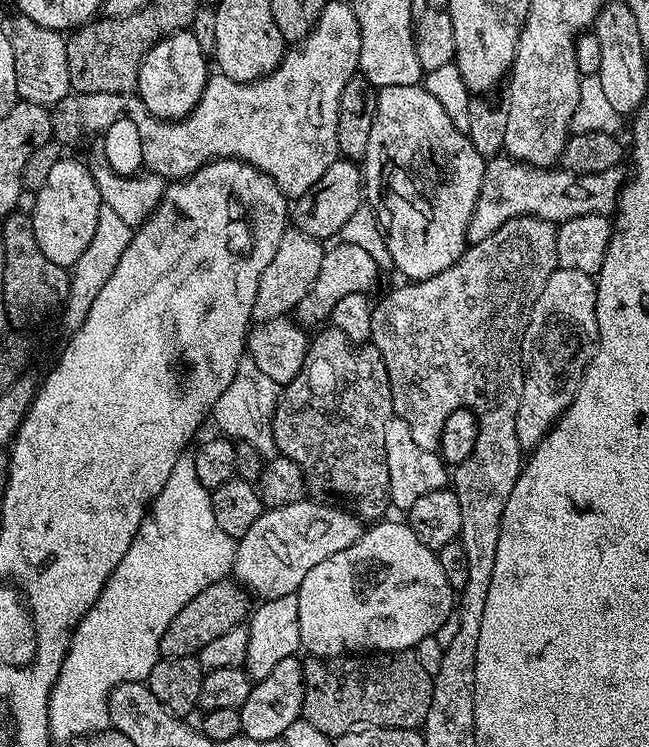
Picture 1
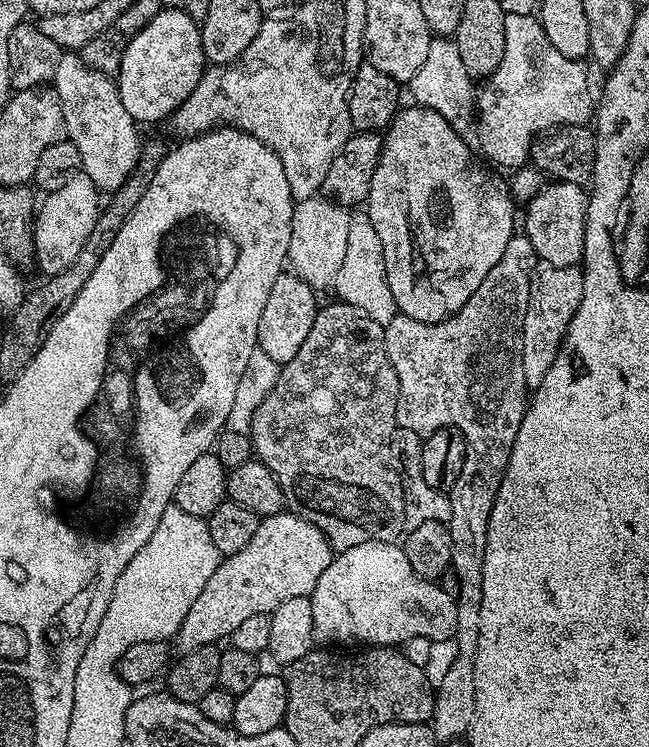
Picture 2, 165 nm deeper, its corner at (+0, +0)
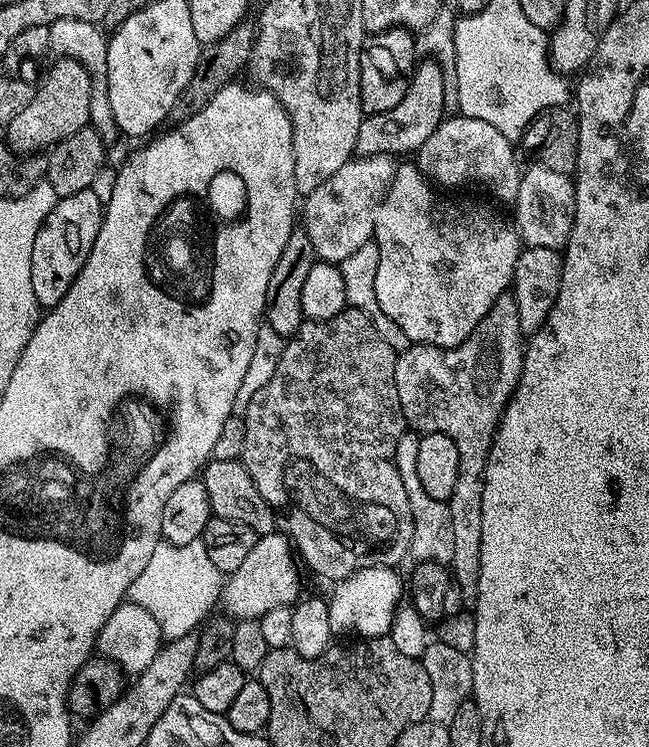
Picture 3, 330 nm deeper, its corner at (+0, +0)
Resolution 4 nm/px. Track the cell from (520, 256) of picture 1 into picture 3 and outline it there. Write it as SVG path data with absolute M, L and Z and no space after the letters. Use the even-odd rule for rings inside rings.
M505 294L490 306L486 318L478 322L474 334L453 348L439 348L429 344L412 344L403 349L396 357L394 382L398 389L398 402L402 406L405 425L409 429L424 435L442 433L454 438L458 446L458 482L454 482L454 494L447 500L450 510L450 522L454 529L454 558L450 565L450 575L461 588L465 597L476 595L478 574L480 573L480 555L482 554L482 490L484 489L484 471L488 461L488 451L504 407L520 384L522 362L524 361L525 337L518 326L518 306L510 294Z

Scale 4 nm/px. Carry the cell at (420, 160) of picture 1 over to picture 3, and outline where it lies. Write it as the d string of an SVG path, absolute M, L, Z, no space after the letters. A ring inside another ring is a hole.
M401 163L397 167L394 178L388 187L388 192L382 198L382 202L376 207L376 217L374 218L372 234L378 246L378 274L374 278L374 294L378 294L378 306L382 310L382 314L386 314L386 318L390 318L390 322L394 322L394 326L398 330L402 330L402 334L406 334L406 338L412 344L429 344L439 348L453 348L462 342L466 342L466 338L470 338L470 334L474 334L478 322L482 322L482 318L486 318L490 306L494 306L494 302L498 302L498 298L511 289L516 263L522 251L522 241L515 227L509 221L507 224L488 204L481 206L480 221L477 222L476 228L460 228L460 224L472 224L475 222L475 206L472 204L455 204L454 201L447 200L446 197L439 196L439 194L444 195L433 187L415 163Z

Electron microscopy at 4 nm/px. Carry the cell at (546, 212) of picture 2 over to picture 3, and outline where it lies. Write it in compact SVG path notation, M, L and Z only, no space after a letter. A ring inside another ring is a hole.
M539 166L531 167L525 167L520 178L518 194L514 201L516 207L514 227L527 247L546 246L557 250L563 249L574 226L576 186L573 177L567 172L546 170Z

